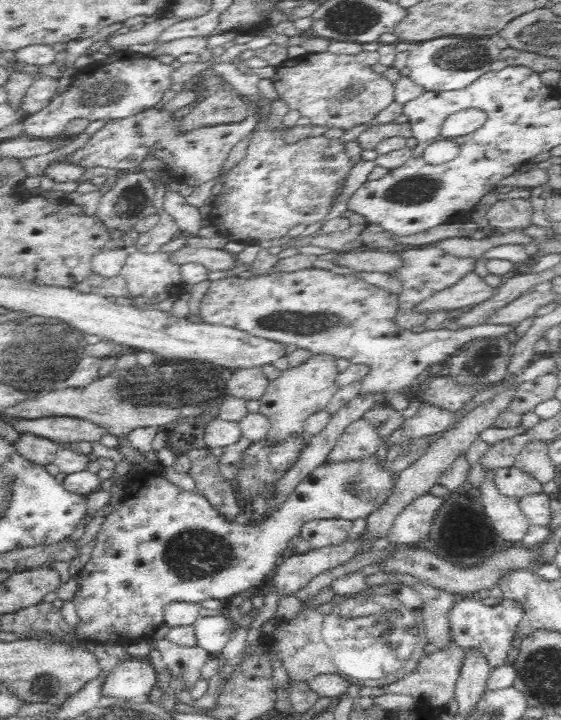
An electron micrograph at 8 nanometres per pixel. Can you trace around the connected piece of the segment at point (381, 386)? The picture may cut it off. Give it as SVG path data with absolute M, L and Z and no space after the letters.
M312 267L306 269L300 269L292 272L269 272L264 277L261 278L246 278L245 275L241 275L239 277L234 278L224 278L222 280L216 280L210 284L210 288L205 293L201 304L199 305L199 320L208 324L218 324L230 328L234 328L236 330L240 330L242 332L251 334L256 338L264 338L266 340L274 340L279 341L280 344L289 345L294 344L297 348L304 348L304 350L310 350L314 355L330 355L337 358L345 358L349 360L353 366L356 365L366 365L368 368L367 374L361 377L363 384L361 389L359 390L359 395L364 396L364 394L372 394L375 392L376 394L380 394L380 392L386 392L386 394L392 394L395 391L400 392L401 389L404 389L413 383L419 376L424 376L430 365L441 363L443 364L448 360L449 357L456 354L458 350L464 347L470 340L476 340L476 338L492 338L503 336L508 334L508 332L512 332L514 330L516 324L514 325L497 325L494 323L484 323L468 328L461 328L458 330L451 329L438 329L438 330L428 330L425 329L423 332L415 333L411 329L400 328L398 323L396 323L395 317L397 313L396 307L398 306L398 296L396 294L391 294L386 290L382 290L382 288L377 288L376 286L372 286L372 284L368 284L366 281L362 279L355 279L354 276L350 275L338 275L332 274L328 269L320 268L320 267Z

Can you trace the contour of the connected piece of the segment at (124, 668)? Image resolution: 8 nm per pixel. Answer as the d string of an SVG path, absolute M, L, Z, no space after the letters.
M120 662L106 676L102 697L118 701L140 700L148 696L156 684L156 670L146 662Z

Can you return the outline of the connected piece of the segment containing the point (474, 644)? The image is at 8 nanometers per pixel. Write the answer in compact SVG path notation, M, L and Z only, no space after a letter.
M464 598L455 602L447 613L450 641L453 646L466 651L476 651L485 658L491 669L505 664L508 658L508 650L511 647L514 636L517 633L519 623L523 620L524 611L520 610L513 600L502 599L498 606L482 606L474 598Z

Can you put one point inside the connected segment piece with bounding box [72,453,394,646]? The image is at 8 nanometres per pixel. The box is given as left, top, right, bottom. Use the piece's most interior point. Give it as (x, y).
(163, 544)

